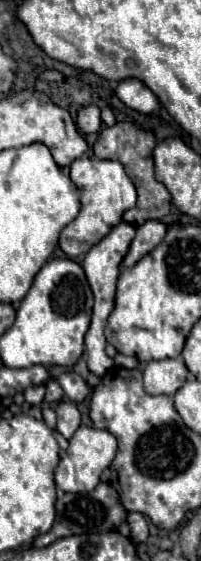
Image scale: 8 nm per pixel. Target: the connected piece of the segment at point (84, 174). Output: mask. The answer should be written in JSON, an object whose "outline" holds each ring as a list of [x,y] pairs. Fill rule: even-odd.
{"outline":[[[81,156],[71,164],[71,180],[79,192],[81,212],[61,232],[59,246],[69,258],[75,258],[87,252],[93,244],[97,244],[103,236],[107,236],[113,226],[117,226],[123,220],[123,212],[135,206],[137,192],[131,178],[125,174],[121,162],[117,160],[97,160],[97,158]]]}

